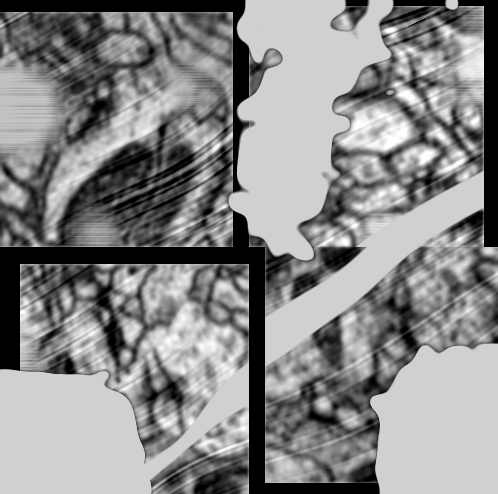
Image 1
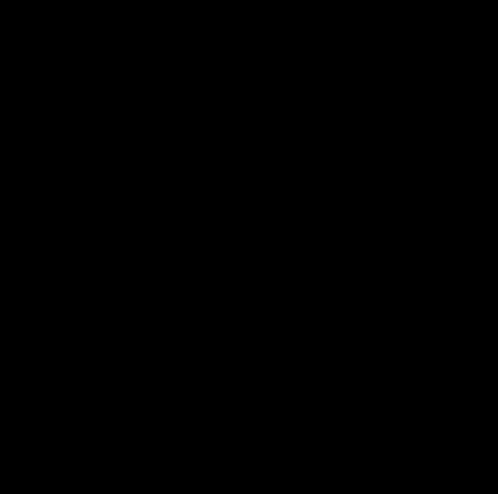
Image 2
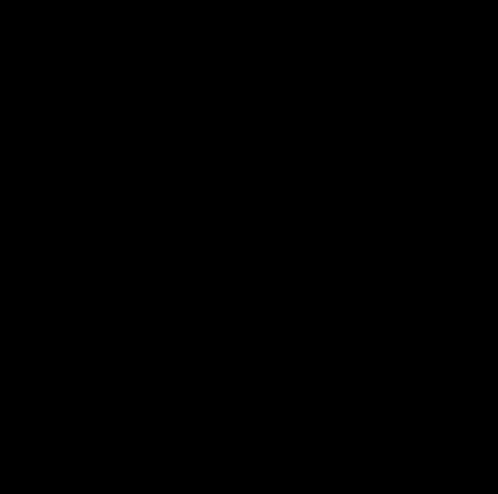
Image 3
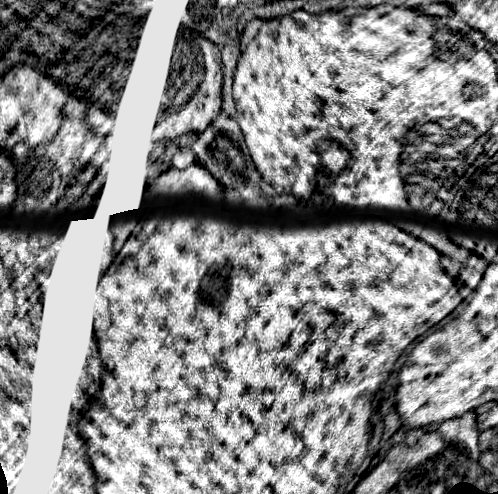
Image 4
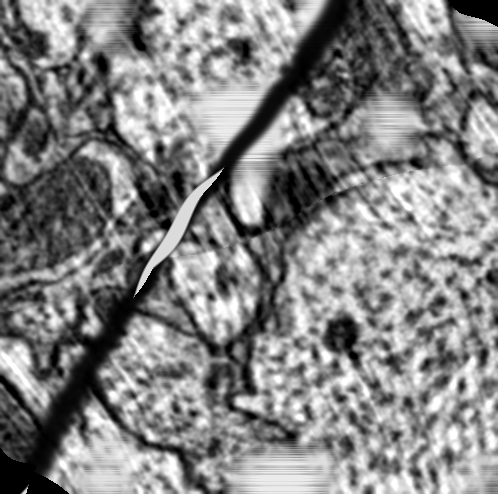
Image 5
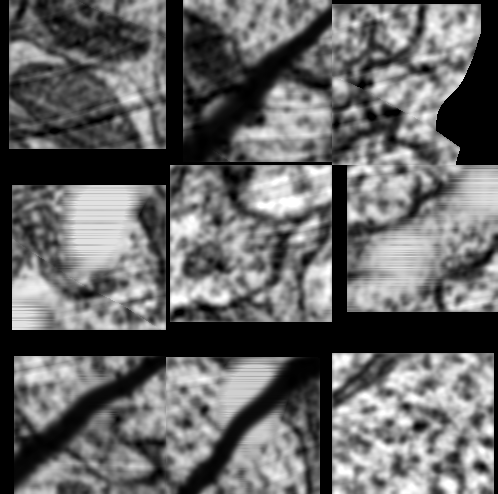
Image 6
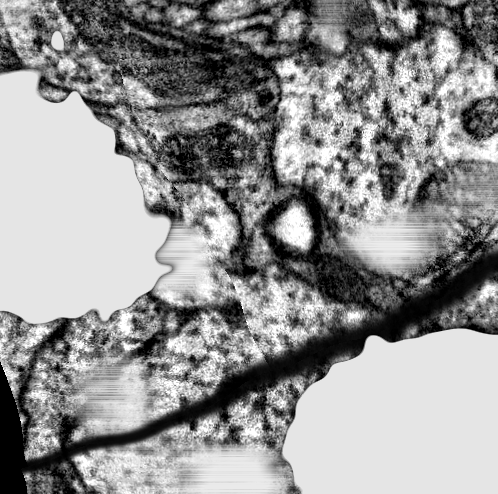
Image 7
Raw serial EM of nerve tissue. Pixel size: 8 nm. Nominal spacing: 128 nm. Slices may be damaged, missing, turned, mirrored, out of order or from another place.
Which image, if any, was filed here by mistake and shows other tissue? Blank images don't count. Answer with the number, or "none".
1

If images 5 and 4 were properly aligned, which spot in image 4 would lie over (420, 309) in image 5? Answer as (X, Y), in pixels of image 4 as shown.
(263, 341)

